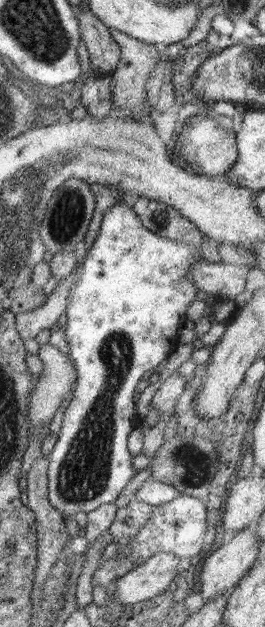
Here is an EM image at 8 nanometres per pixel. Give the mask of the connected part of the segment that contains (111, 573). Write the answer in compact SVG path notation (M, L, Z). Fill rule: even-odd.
M179 494L170 502L154 506L151 511L151 518L132 535L132 541L128 545L128 555L114 555L103 562L92 576L92 586L106 586L112 580L124 576L128 571L136 568L144 560L152 558L156 552L168 552L176 554L180 559L192 559L192 556L200 554L204 546L206 536L207 516L203 498Z

